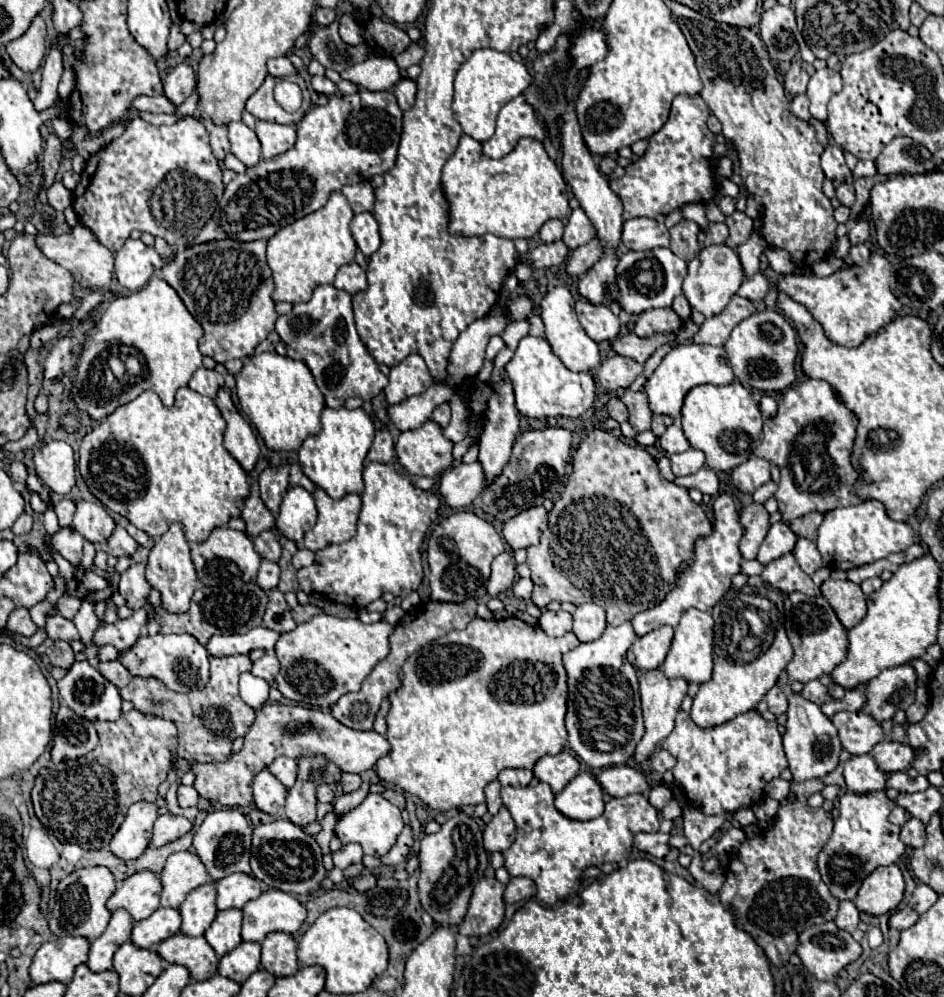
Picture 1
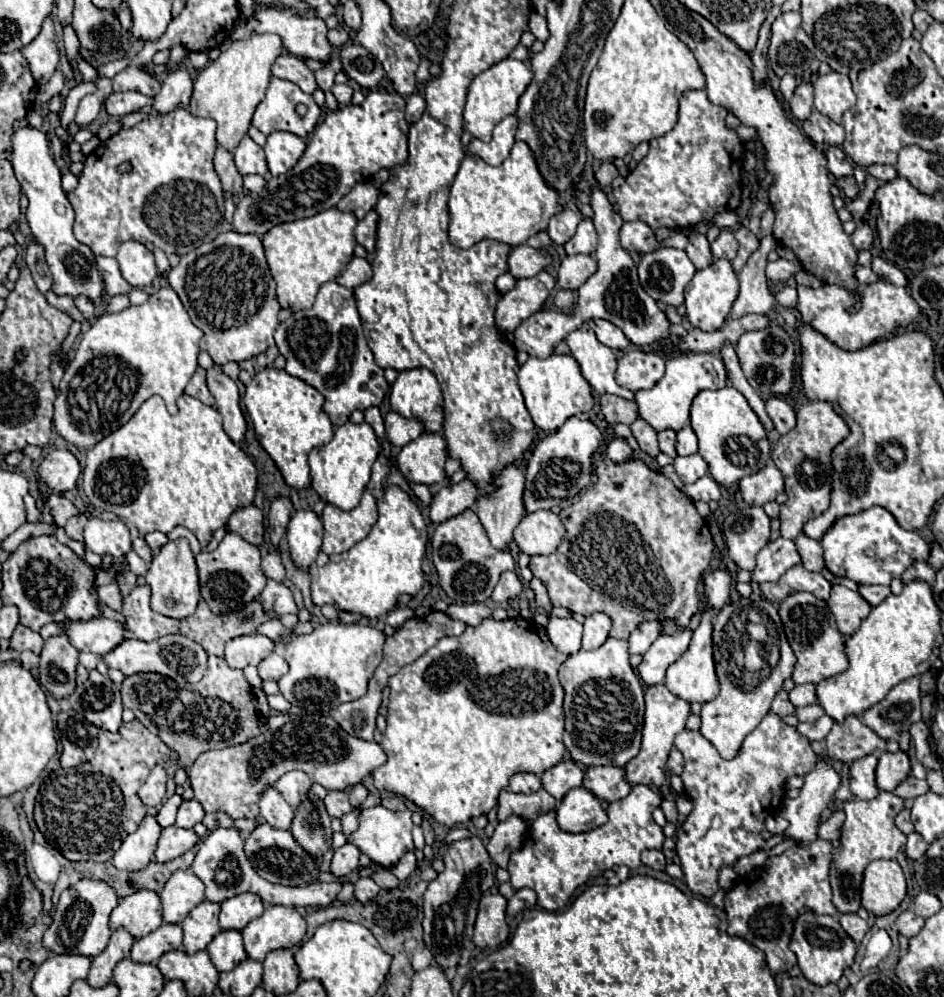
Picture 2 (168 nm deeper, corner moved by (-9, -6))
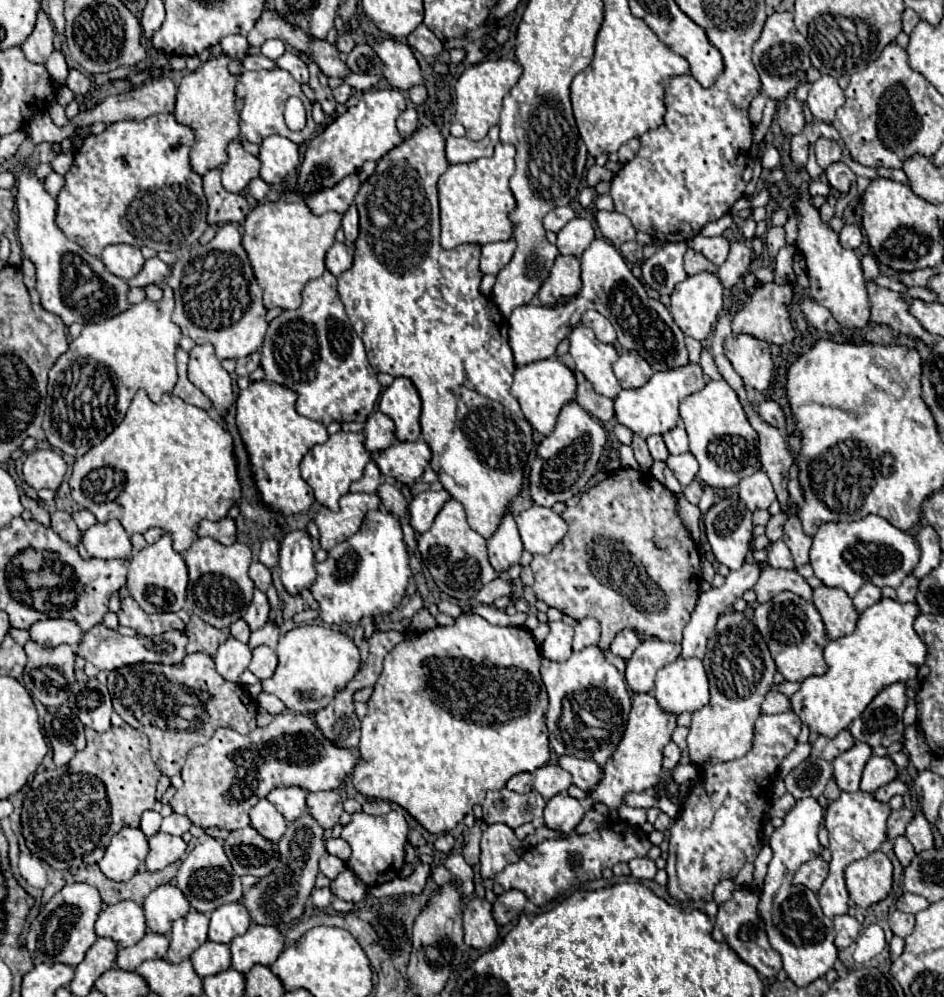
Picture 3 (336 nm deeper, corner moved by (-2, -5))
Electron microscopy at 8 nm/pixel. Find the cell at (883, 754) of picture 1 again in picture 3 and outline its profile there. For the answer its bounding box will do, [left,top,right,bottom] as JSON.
[860,755,898,793]

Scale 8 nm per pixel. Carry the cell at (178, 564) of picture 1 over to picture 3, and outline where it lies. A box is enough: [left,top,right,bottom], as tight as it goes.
[128,533,188,613]

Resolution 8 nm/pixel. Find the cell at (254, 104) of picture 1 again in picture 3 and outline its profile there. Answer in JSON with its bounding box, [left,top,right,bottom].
[236,69,316,143]

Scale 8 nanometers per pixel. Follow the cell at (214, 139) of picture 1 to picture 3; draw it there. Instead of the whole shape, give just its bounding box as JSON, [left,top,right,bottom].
[204,169,248,223]

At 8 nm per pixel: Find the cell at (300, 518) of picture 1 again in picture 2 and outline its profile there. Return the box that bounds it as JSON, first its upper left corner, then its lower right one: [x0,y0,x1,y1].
[287,510,323,570]

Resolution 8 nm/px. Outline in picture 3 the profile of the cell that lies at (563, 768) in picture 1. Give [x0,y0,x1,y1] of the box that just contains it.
[536,763,572,801]

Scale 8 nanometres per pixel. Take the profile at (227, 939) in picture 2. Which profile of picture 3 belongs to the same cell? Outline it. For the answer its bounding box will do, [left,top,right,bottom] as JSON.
[190,941,230,977]

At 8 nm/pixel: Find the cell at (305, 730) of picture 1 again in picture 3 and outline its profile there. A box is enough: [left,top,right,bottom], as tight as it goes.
[170,713,358,829]

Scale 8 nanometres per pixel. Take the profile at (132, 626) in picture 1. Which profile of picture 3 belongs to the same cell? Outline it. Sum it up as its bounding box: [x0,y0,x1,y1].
[30,619,84,647]

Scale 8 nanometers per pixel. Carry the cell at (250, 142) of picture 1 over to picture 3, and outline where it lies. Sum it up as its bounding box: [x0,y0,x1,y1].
[222,141,258,193]

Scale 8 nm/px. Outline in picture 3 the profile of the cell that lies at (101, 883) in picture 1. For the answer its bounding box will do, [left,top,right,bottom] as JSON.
[26,883,104,967]

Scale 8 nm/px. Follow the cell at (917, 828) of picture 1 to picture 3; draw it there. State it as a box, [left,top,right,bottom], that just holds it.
[894,837,916,867]

